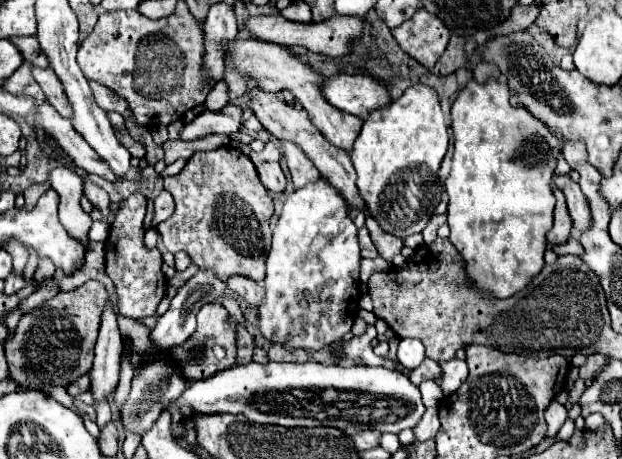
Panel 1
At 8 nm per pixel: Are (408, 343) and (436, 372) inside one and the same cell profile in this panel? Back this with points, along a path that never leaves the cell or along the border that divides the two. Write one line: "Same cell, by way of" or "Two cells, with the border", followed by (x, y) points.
Two cells, with the border (407, 371), (414, 370), (415, 368), (417, 368), (417, 366), (420, 366), (421, 362), (423, 362), (423, 360), (426, 357)

